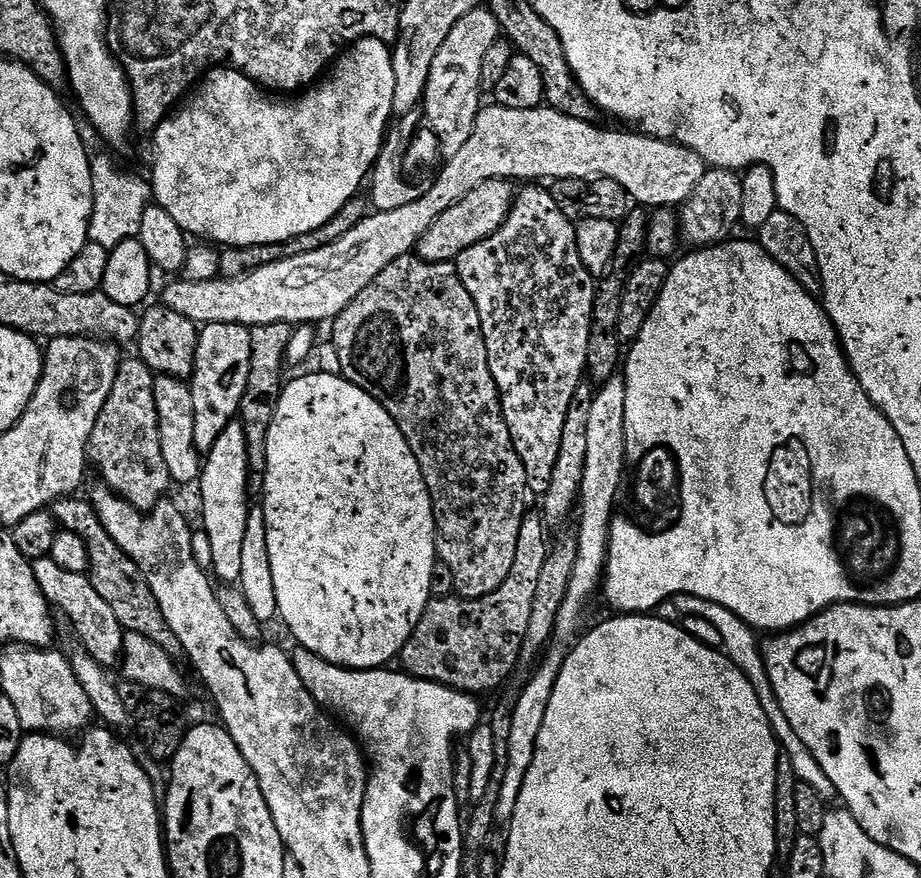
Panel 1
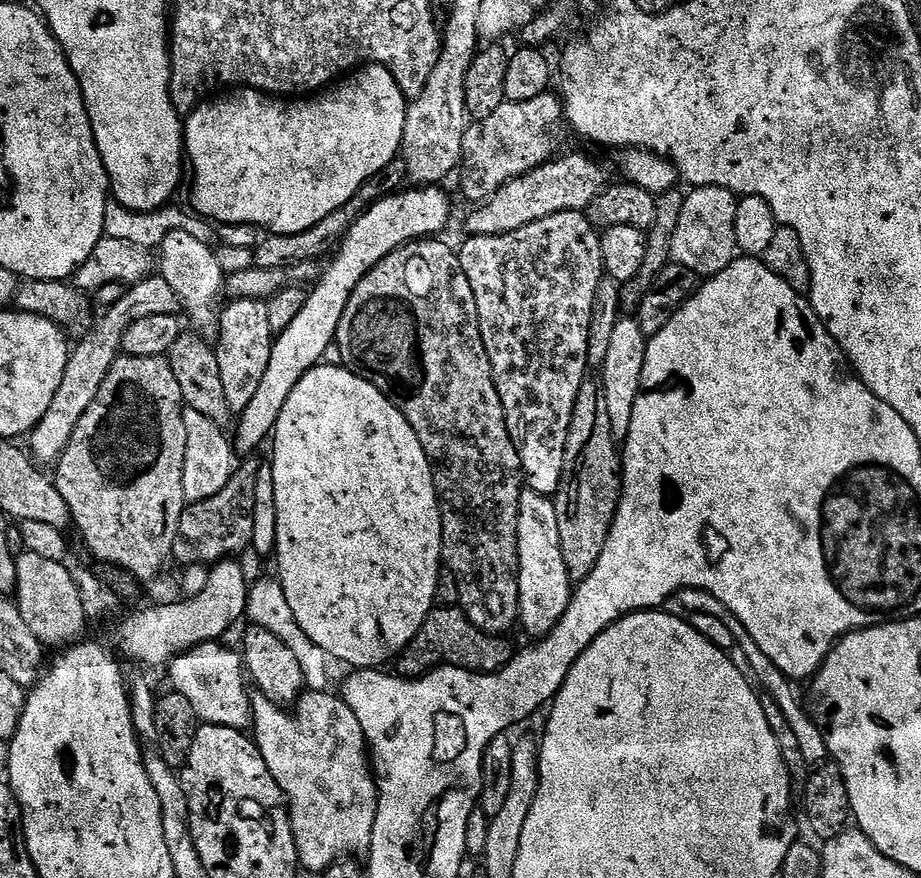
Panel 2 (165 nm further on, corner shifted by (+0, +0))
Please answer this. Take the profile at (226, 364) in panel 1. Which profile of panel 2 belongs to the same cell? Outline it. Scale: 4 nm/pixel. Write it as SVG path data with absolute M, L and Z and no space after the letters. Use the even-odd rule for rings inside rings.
M232 300L223 305L220 313L219 335L214 347L229 413L239 414L246 410L266 375L266 365L270 362L274 339L270 330L270 318L266 318L267 309L267 303L262 300Z

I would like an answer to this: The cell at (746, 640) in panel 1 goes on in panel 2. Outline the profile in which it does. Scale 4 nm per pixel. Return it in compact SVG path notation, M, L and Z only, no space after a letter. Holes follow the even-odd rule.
M683 588L680 593L677 593L676 602L679 602L688 614L698 613L709 615L710 618L716 618L726 624L730 630L730 634L736 639L739 651L742 650L744 652L746 662L751 670L749 670L751 677L765 693L774 698L776 704L780 706L780 710L784 713L784 716L786 716L786 721L788 721L792 731L794 731L794 735L802 751L804 766L816 768L823 765L829 755L820 728L817 727L815 721L809 716L809 713L805 709L803 711L800 708L794 696L791 681L784 672L778 670L778 668L770 662L766 655L762 654L760 647L754 642L754 638L750 638L750 634L742 626L742 622L738 622L738 618L734 618L734 614L730 610L726 610L726 606L722 606L722 602L718 602L718 598L714 598L709 592L703 592L697 588Z

